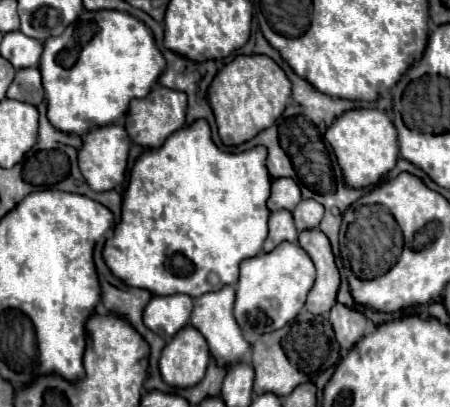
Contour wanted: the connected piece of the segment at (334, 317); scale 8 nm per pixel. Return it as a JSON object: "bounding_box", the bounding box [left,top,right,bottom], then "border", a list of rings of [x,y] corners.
{"bounding_box":[330,303,368,349],"border":[[[336,303],[330,309],[330,323],[334,327],[334,335],[336,335],[336,341],[340,343],[340,347],[352,349],[366,333],[368,319],[362,313],[348,309],[342,303]]]}

